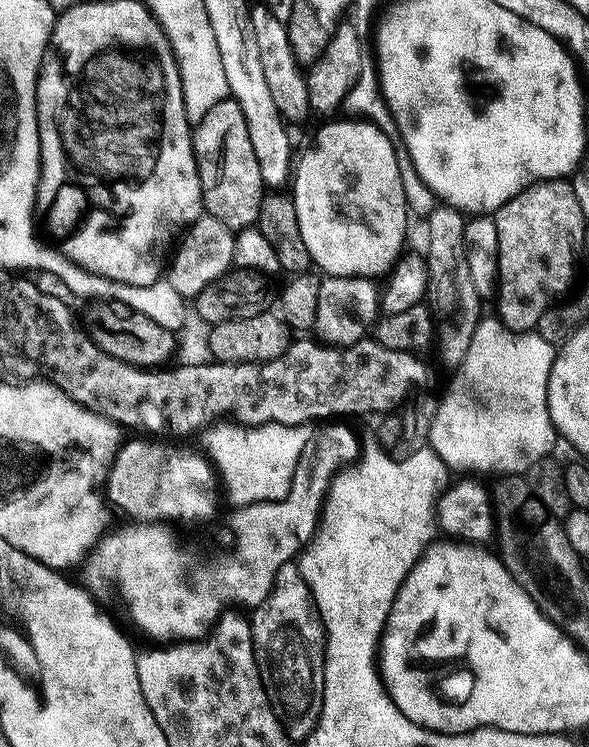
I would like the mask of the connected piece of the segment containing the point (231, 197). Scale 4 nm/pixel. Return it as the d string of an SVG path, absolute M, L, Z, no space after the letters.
M229 98L218 102L218 106L214 106L214 110L210 110L210 114L206 114L206 118L202 118L202 122L195 125L192 134L192 152L196 156L196 172L200 175L200 199L202 201L203 211L207 215L218 218L218 222L222 222L230 229L251 229L260 219L260 207L266 195L266 185L262 174L258 170L258 158L254 158L254 146L250 146L250 130L246 130L246 118L242 114L242 106L238 106L236 100Z

